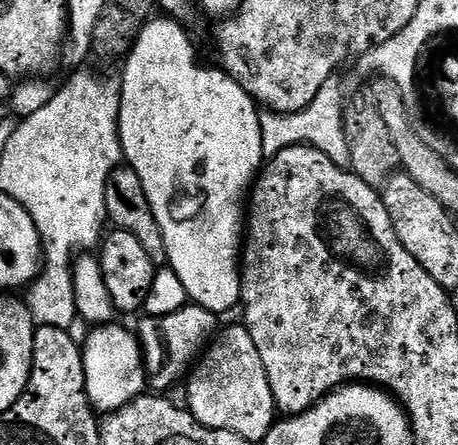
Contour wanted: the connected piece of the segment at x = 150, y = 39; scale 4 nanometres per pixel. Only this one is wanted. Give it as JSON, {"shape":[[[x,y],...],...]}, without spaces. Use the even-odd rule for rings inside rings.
{"shape":[[[149,20],[141,28],[138,36],[133,40],[132,48],[128,50],[122,61],[122,64],[124,64],[124,82],[120,85],[120,93],[118,92],[118,112],[116,115],[116,132],[120,138],[120,151],[123,160],[136,172],[142,183],[144,188],[143,200],[147,201],[148,210],[158,223],[160,234],[164,240],[164,250],[168,256],[167,264],[185,289],[185,298],[193,306],[204,309],[207,313],[221,315],[220,313],[228,313],[232,308],[237,308],[240,300],[238,258],[242,253],[242,226],[246,221],[242,206],[245,204],[246,194],[261,168],[262,152],[258,144],[257,134],[248,130],[248,121],[244,118],[243,111],[236,106],[235,99],[222,86],[216,85],[215,79],[202,66],[196,65],[195,59],[192,58],[192,45],[184,35],[184,32],[186,32],[185,26],[176,20],[156,20]]]}

